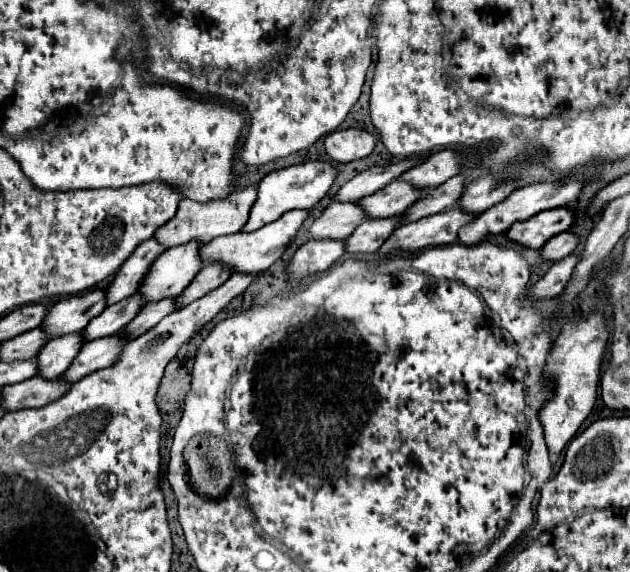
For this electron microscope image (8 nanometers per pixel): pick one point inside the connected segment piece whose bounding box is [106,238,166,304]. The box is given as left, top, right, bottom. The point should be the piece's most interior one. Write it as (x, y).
(127, 281)

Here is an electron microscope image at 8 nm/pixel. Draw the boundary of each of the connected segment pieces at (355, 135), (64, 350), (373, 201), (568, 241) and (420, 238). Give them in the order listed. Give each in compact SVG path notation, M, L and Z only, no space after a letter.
M350 128L350 130L336 130L326 136L326 152L334 162L352 162L360 160L372 154L376 148L376 134L362 130L362 128Z
M82 332L80 334L68 334L64 338L52 338L42 352L38 354L38 374L44 378L58 378L62 376L68 366L72 364L72 360L76 358L76 354L82 350L84 346L84 338Z
M396 180L376 194L364 198L360 204L370 218L392 218L404 214L404 210L408 210L408 206L412 206L412 202L418 202L424 194L426 190L416 190L410 182Z
M572 232L556 234L554 238L550 238L550 240L542 246L542 258L552 260L552 262L562 260L564 256L568 256L568 254L574 252L574 248L578 246L578 242L580 242L580 238L578 238L576 234L572 234Z
M460 206L448 208L440 214L426 216L416 222L408 222L400 226L388 242L380 248L380 254L392 254L394 250L406 250L406 252L416 252L424 250L428 246L444 246L452 244L458 240L458 230L470 220L474 220L476 214L466 212Z

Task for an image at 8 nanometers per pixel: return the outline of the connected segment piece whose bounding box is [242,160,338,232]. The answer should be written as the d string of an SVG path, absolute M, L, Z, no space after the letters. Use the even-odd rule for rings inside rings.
M310 160L310 162L302 162L302 164L294 164L294 166L270 172L260 182L258 198L250 210L250 220L246 222L246 226L242 230L252 232L256 228L262 228L264 224L278 220L284 212L294 210L294 208L306 208L306 210L312 208L328 194L328 190L336 182L336 178L338 178L338 168L332 166L330 162L322 162L322 160Z

